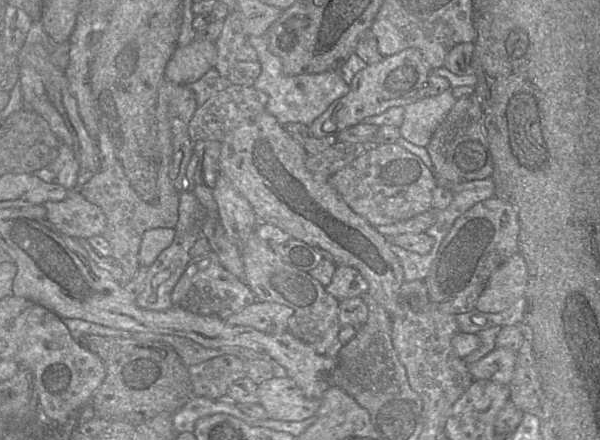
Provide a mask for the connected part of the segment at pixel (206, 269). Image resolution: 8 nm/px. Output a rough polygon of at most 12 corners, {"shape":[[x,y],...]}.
{"shape":[[215,252],[192,258],[173,307],[226,320],[256,302]]}

